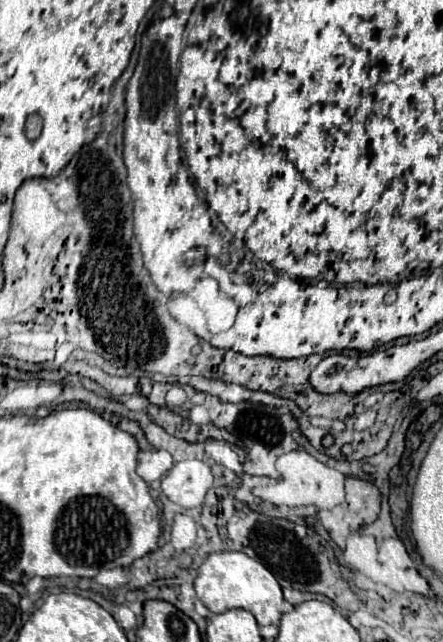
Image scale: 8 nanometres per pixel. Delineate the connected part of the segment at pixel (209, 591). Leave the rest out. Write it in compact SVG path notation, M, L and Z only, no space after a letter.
M214 552L204 564L198 568L198 576L194 580L194 588L198 598L204 602L208 610L214 614L222 614L232 608L242 608L254 614L260 626L278 624L282 616L282 588L272 572L258 560L250 558L244 552Z

